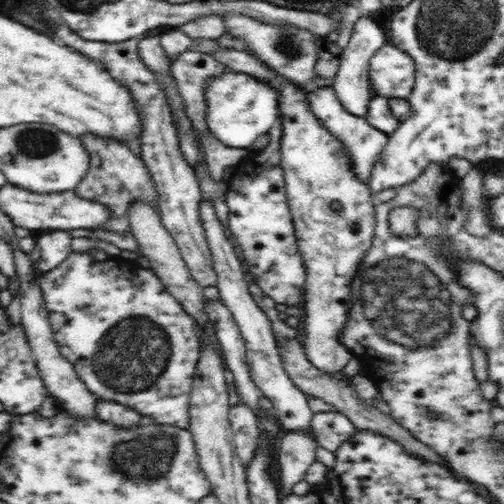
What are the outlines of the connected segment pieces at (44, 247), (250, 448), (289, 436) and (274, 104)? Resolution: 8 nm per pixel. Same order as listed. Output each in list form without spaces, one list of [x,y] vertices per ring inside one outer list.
[[[48,231],[38,237],[36,245],[40,247],[41,259],[37,268],[40,273],[50,272],[70,256],[72,238],[68,231]]]
[[[242,403],[236,404],[230,407],[229,421],[236,440],[234,444],[237,455],[242,459],[244,466],[247,466],[254,458],[260,437],[256,415],[250,407]]]
[[[283,432],[276,446],[279,490],[282,497],[292,494],[292,486],[304,480],[304,474],[315,461],[317,441],[312,434]]]
[[[228,71],[210,78],[205,88],[206,124],[209,132],[229,148],[249,147],[255,140],[269,133],[279,121],[279,92],[254,76]]]

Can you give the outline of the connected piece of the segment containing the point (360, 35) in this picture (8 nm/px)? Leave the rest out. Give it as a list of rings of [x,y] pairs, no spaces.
[[[362,16],[354,23],[349,43],[342,51],[338,71],[333,77],[332,89],[346,111],[356,117],[367,118],[367,107],[373,93],[369,83],[369,62],[374,53],[386,44],[390,44],[386,19]]]

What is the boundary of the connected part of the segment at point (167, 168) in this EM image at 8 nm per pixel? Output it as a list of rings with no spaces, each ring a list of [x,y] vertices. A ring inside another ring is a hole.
[[[53,16],[49,20],[53,22],[52,29],[56,38],[60,38],[64,44],[76,48],[78,52],[88,54],[95,61],[102,62],[102,66],[110,72],[111,76],[130,91],[133,104],[135,104],[137,112],[143,120],[143,134],[139,139],[142,149],[140,158],[144,161],[144,165],[146,165],[146,169],[152,177],[152,182],[156,185],[161,222],[178,245],[179,251],[196,282],[202,288],[216,285],[217,272],[213,267],[213,258],[200,217],[202,195],[200,187],[198,187],[198,179],[196,179],[192,165],[181,154],[180,140],[177,137],[177,130],[174,128],[174,118],[165,92],[161,88],[161,84],[157,82],[155,74],[151,72],[149,66],[138,55],[138,42],[142,38],[154,36],[154,34],[160,34],[161,36],[170,32],[170,30],[174,30],[174,27],[172,25],[162,25],[153,28],[151,31],[146,31],[140,37],[134,37],[119,43],[100,43],[78,36],[64,22],[54,22],[52,18]]]

